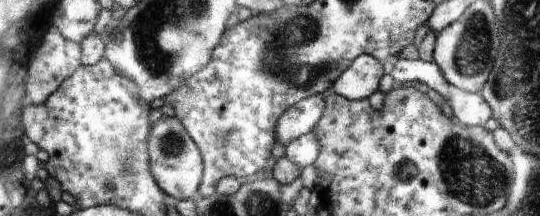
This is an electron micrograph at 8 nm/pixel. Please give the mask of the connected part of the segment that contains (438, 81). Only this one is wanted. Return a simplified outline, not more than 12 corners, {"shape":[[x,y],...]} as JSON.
{"shape":[[402,58],[390,76],[424,82],[440,96],[452,90],[434,61]]}

